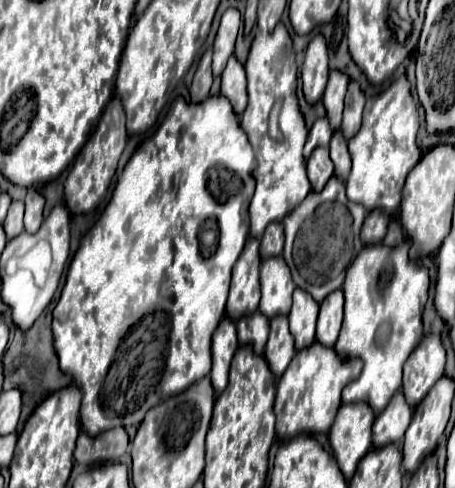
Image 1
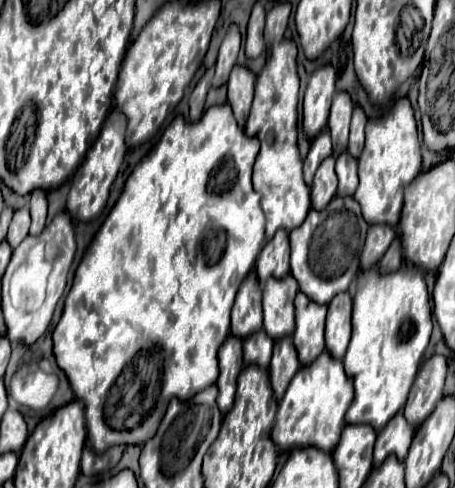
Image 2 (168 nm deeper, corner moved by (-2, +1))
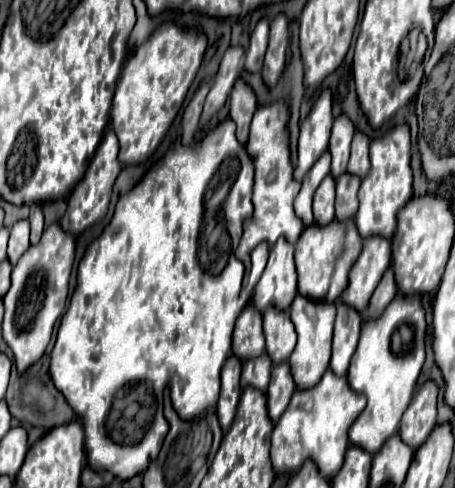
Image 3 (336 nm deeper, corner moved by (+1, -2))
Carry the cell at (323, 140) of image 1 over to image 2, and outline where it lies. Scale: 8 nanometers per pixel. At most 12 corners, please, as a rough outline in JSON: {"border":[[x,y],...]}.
{"border":[[329,132],[317,136],[303,164],[305,184],[313,184],[321,160],[333,154]]}

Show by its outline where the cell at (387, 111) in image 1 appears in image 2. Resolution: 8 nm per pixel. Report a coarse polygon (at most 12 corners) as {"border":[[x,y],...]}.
{"border":[[409,100],[369,120],[359,156],[367,224],[397,226],[421,172]]}

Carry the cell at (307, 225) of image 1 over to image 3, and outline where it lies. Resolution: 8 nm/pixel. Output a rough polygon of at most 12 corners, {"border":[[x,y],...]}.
{"border":[[354,219],[296,243],[298,293],[336,303],[362,251]]}

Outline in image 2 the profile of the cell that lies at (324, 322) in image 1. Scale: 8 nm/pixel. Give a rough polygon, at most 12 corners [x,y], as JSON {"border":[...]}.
{"border":[[353,298],[329,302],[327,352],[343,360],[351,340]]}

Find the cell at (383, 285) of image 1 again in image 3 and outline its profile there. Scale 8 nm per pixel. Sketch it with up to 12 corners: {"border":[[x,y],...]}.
{"border":[[418,295],[364,319],[348,383],[366,397],[352,445],[398,433],[424,365]]}

